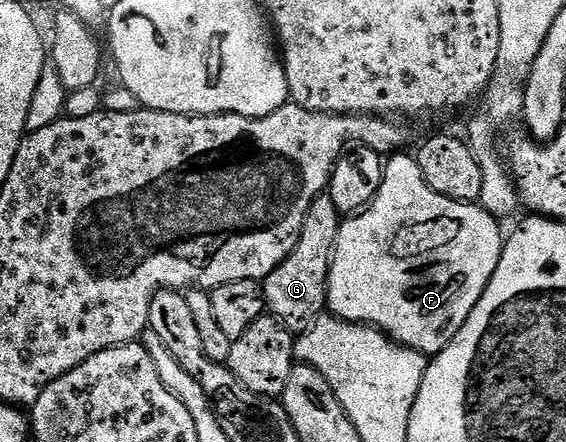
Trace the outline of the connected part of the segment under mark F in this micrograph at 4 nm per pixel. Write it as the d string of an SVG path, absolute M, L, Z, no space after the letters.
M404 153L393 154L396 156L385 162L384 180L371 205L361 215L341 222L328 274L327 310L337 319L374 327L404 347L435 357L466 325L466 317L470 317L494 269L498 269L506 239L500 236L501 224L496 216L476 203L459 203L434 193L415 158L400 154Z

